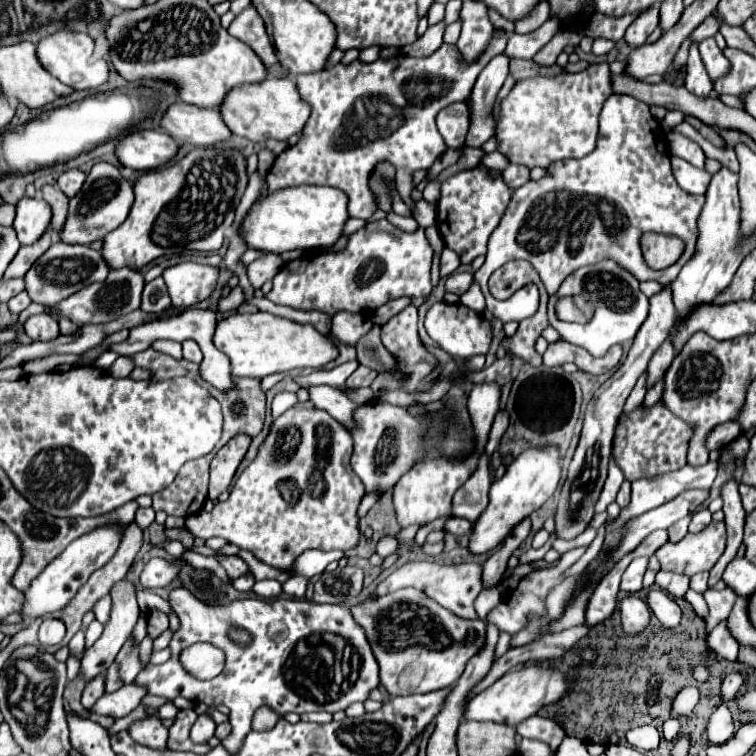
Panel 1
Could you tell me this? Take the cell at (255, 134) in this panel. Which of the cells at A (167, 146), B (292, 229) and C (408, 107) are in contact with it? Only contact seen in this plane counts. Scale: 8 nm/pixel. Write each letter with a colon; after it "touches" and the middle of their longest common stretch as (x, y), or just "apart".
A: apart
B: apart
C: touches (303, 101)

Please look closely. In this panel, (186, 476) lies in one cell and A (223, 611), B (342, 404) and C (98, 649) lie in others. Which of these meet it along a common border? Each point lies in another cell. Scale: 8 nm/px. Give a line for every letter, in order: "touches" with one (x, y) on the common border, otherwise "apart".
A: apart
B: apart
C: apart

